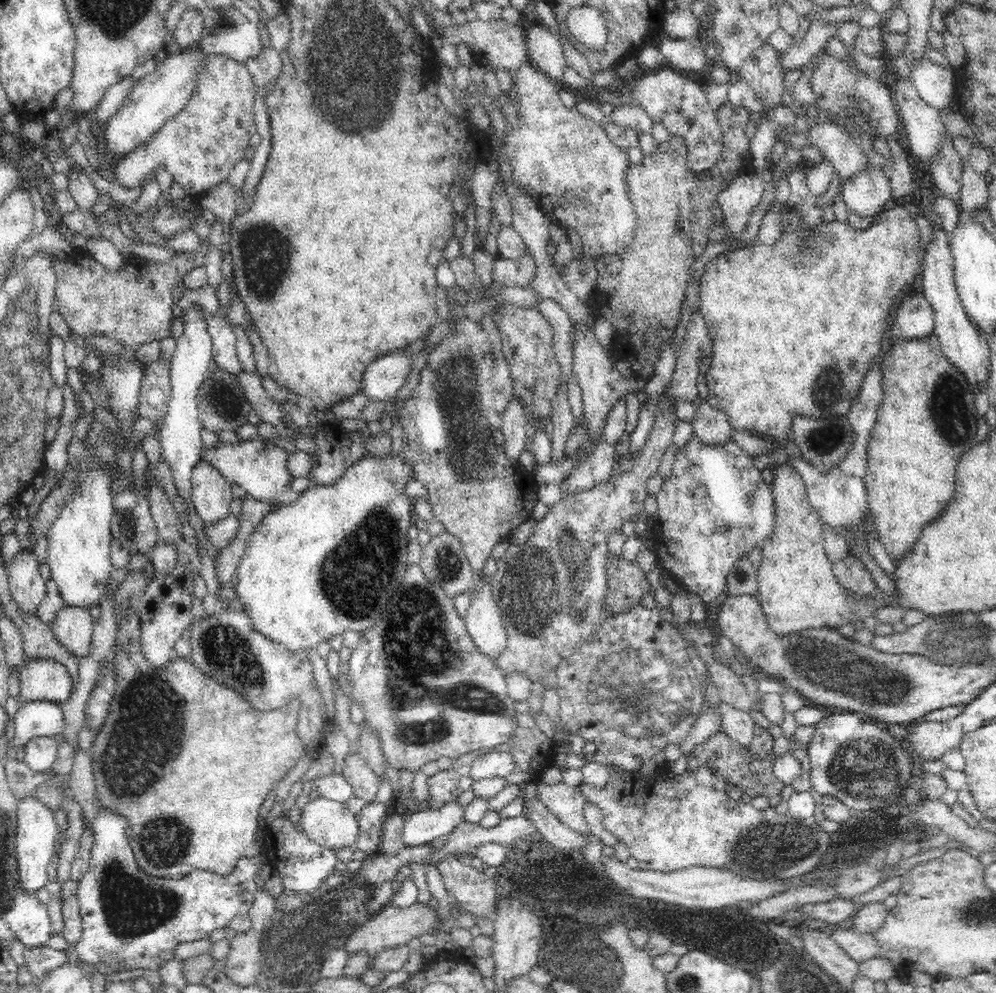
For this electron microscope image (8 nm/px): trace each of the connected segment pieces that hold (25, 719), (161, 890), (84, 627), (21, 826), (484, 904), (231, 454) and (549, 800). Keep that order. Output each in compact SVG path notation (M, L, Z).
M22 702L15 716L15 734L14 738L9 741L12 748L22 748L25 744L39 736L56 736L64 733L63 718L59 704L52 704L50 702Z
M98 801L98 810L95 812L94 822L91 828L95 838L91 848L91 861L89 862L88 870L86 870L84 876L79 880L77 888L78 898L80 899L80 911L82 911L82 923L84 923L84 938L82 938L78 944L74 945L73 948L76 953L78 953L79 959L84 963L93 966L107 964L115 971L117 970L124 974L135 972L136 970L150 970L156 972L164 962L172 960L172 950L179 944L196 942L198 940L204 940L204 938L209 938L214 930L228 927L230 921L237 914L248 914L255 892L258 889L258 884L255 882L256 871L258 867L262 868L262 866L256 866L256 862L252 860L251 852L250 856L246 856L238 861L234 872L228 873L227 875L220 875L220 873L215 873L214 871L198 869L191 870L180 878L152 876L138 867L138 862L136 862L136 858L134 858L134 853L132 852L132 846L129 844L126 828L126 818L122 816L122 813L112 811L112 808Z
M62 606L52 620L52 631L64 648L80 658L87 653L96 621L87 608Z
M34 795L23 796L17 801L17 831L14 833L18 857L20 885L26 891L36 892L48 883L48 864L56 850L58 824L54 818L54 810L50 810L40 798Z
M455 856L442 860L437 866L451 900L459 902L473 916L494 917L498 896L494 877L474 869L471 864Z
M259 436L251 440L234 442L234 444L220 441L215 447L204 445L199 456L202 462L213 467L218 474L228 480L228 483L241 486L246 496L262 502L277 502L279 507L284 505L282 494L290 490L290 482L293 479L287 466L290 455L276 448L269 440Z
M536 782L537 798L562 823L578 834L590 834L592 828L584 818L586 799L578 786L570 786L562 782L556 786L545 786Z

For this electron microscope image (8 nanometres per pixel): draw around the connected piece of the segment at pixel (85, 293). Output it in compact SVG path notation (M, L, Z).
M73 248L60 260L53 257L51 267L56 273L53 312L59 312L67 322L70 332L84 338L91 334L102 334L114 338L126 347L140 347L170 334L172 306L177 299L177 291L184 276L193 270L194 256L190 251L177 251L168 262L155 262L149 259L125 260L120 270L111 270L94 259L88 249Z

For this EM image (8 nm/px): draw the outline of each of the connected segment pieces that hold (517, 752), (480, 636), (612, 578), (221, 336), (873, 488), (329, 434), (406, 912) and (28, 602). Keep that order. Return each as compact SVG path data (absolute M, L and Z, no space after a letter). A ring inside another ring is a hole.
M518 724L508 742L496 748L496 751L512 755L516 763L511 774L504 780L506 786L532 782L536 776L552 768L554 740L540 730L534 730L536 728L522 728Z
M490 582L475 588L465 626L474 646L484 656L494 661L500 658L508 646L508 637Z
M608 554L605 562L607 588L601 608L612 615L641 606L646 594L654 591L648 577L636 562Z
M215 314L209 321L208 333L212 339L213 359L217 368L221 368L230 374L239 375L243 368L236 352L236 335L230 323Z
M935 334L926 340L896 339L882 358L882 373L881 403L868 438L865 486L869 515L888 557L896 564L915 548L928 524L940 519L948 508L948 498L956 493L958 463L977 443L978 415L970 385L945 358Z
M313 423L308 429L310 434L314 434L314 444L318 448L316 456L310 456L312 460L312 470L310 470L310 484L317 486L333 486L342 478L343 474L353 464L356 464L362 457L370 453L370 440L363 432L348 432L338 429L330 424Z
M414 903L406 908L396 908L393 904L384 907L376 916L367 920L345 940L345 950L349 957L364 954L371 961L378 953L408 944L422 933L430 932L438 924L438 914L427 904Z
M20 552L7 570L13 602L24 615L36 618L38 606L46 594L43 576L34 554Z

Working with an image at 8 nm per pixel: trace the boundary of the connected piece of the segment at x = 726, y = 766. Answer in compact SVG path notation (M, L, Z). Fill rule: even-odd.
M758 724L754 727L753 733L752 742L745 747L722 731L711 734L703 743L695 746L691 754L687 756L688 769L695 769L701 764L711 764L712 768L715 768L716 772L720 772L720 775L724 776L730 785L738 786L742 792L752 798L756 796L772 798L772 796L780 794L784 783L774 775L773 770L775 763L782 755L773 754L775 738Z

